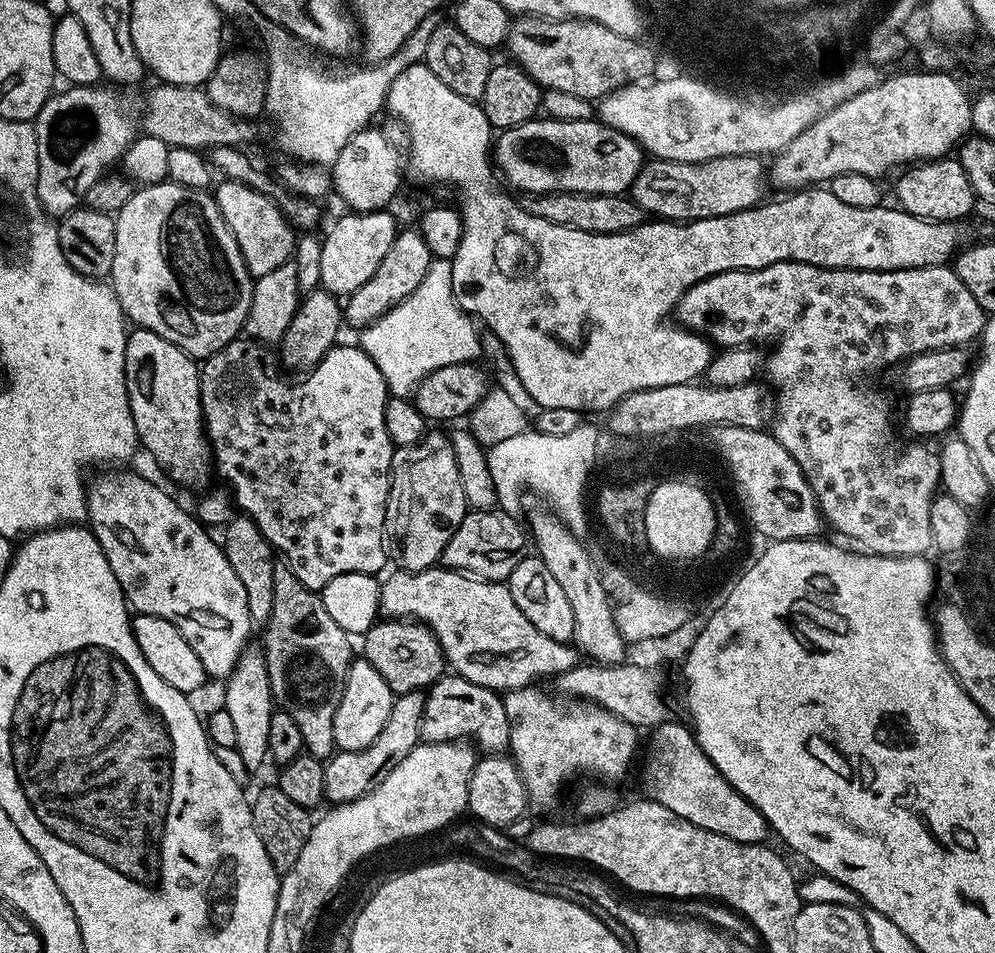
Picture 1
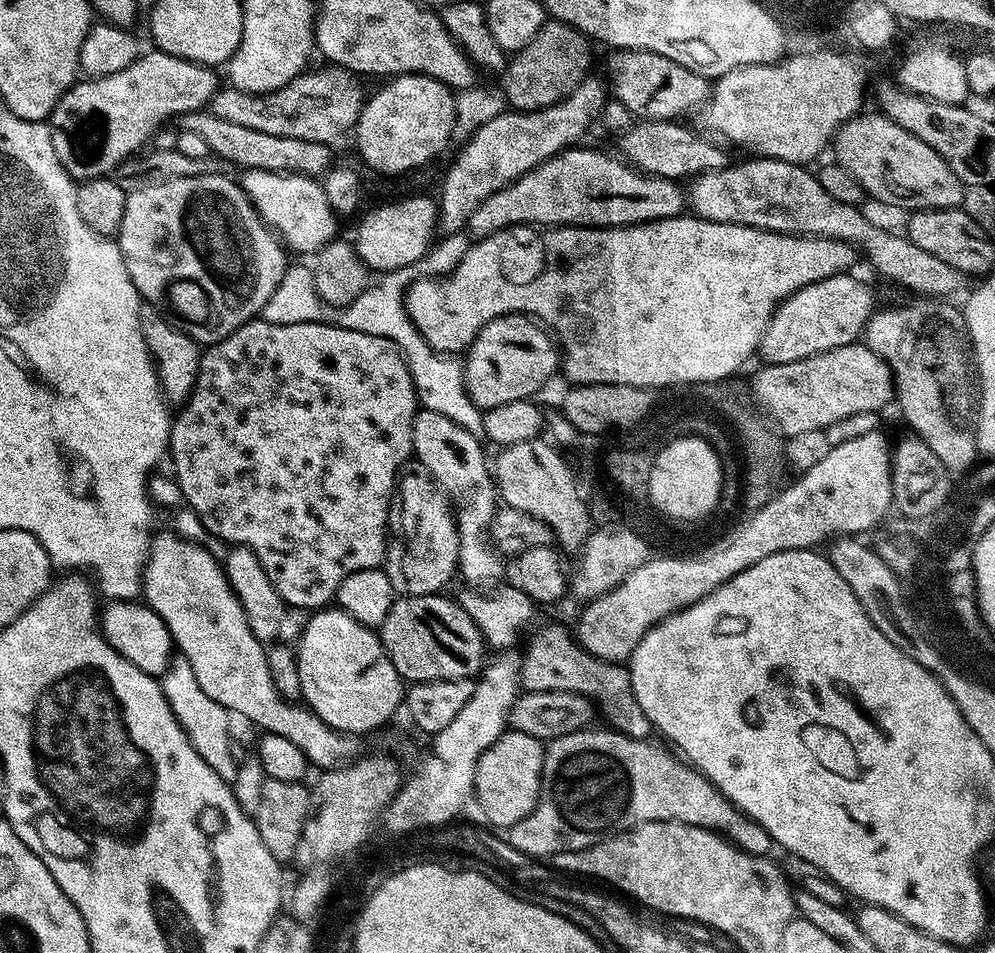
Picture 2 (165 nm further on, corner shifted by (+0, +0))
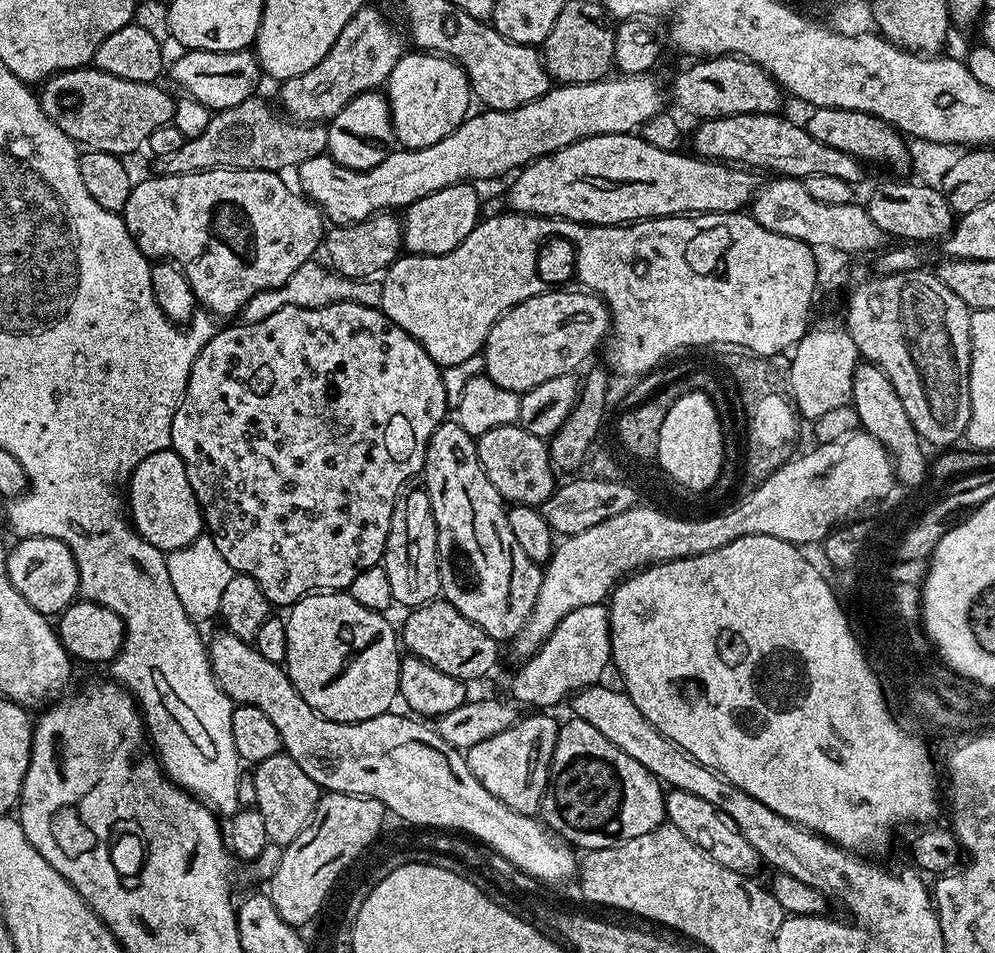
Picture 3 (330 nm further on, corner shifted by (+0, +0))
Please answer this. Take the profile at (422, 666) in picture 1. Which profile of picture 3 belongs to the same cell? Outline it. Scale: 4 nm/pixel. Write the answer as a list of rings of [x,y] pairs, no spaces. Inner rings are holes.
[[[443,598],[431,600],[429,604],[422,604],[419,608],[411,609],[407,615],[408,617],[404,620],[404,632],[402,628],[403,647],[411,655],[422,658],[426,662],[430,662],[430,666],[442,670],[442,674],[450,674],[459,680],[473,682],[472,680],[486,675],[495,666],[498,641],[490,638],[490,634],[486,634],[486,630],[482,630],[474,622],[470,622],[470,618],[466,618],[466,614],[462,614],[447,600]]]

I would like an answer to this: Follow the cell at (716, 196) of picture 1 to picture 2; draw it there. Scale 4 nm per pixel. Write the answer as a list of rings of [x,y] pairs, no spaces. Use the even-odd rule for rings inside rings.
[[[748,158],[741,164],[729,163],[726,168],[701,172],[691,177],[686,188],[686,204],[699,219],[723,224],[741,224],[760,228],[763,232],[787,232],[789,236],[825,236],[841,240],[868,255],[880,276],[910,288],[924,298],[952,298],[966,281],[965,273],[934,258],[919,246],[914,246],[907,235],[887,232],[872,220],[867,220],[854,204],[830,198],[807,167],[770,160]]]

